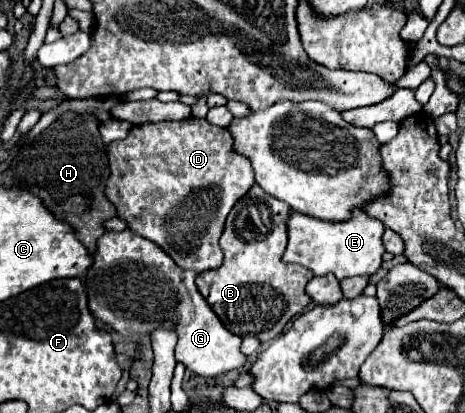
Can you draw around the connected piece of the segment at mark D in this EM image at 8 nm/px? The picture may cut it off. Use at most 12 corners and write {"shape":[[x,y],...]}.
{"shape":[[134,125],[108,145],[116,215],[180,269],[222,265],[254,185],[228,129]]}

